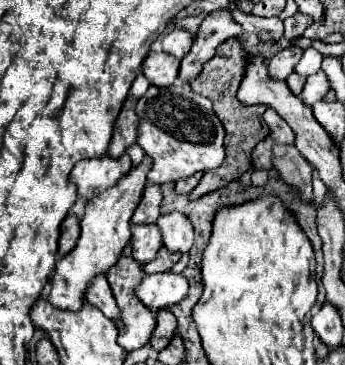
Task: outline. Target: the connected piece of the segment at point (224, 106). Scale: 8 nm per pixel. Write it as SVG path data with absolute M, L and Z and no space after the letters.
M227 39L215 53L215 57L211 61L205 63L205 67L201 69L199 77L191 83L191 89L195 93L201 93L201 95L207 95L211 101L213 101L213 109L215 109L215 115L223 121L225 129L227 129L227 145L225 145L225 161L219 169L211 171L211 173L205 173L199 181L199 185L189 193L189 199L195 201L211 191L217 191L217 189L223 189L225 185L229 185L231 181L239 179L251 165L251 151L253 147L263 141L267 135L269 135L269 129L263 121L263 113L265 113L265 105L243 105L235 93L239 89L239 81L245 73L245 65L247 65L247 53L245 49L239 45L237 39Z

